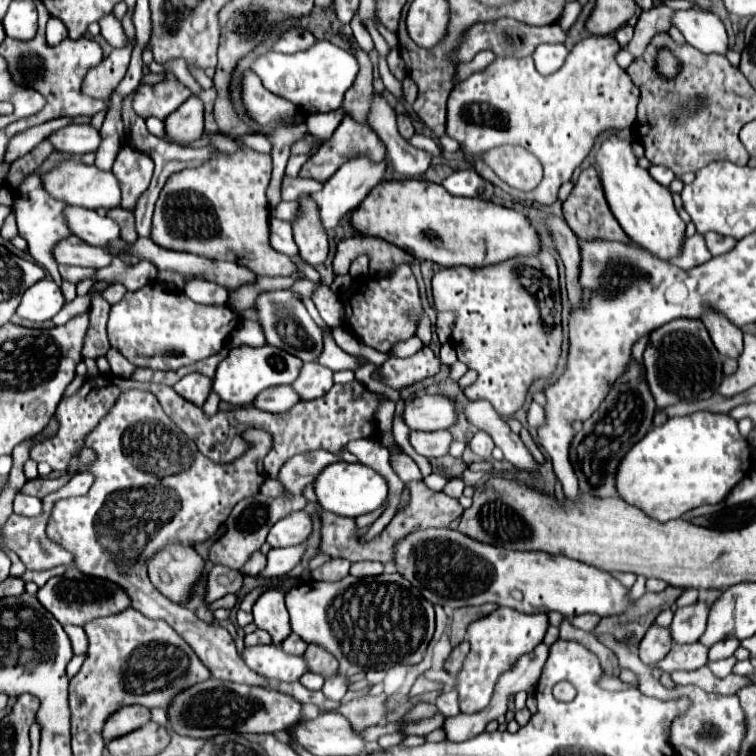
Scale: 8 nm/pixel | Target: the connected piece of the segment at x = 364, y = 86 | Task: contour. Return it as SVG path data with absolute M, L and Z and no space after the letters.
M354 49L354 57L358 59L360 71L358 71L358 79L346 91L342 107L356 121L366 121L366 113L368 113L368 107L370 107L370 101L372 101L372 95L374 95L374 87L372 87L372 61L370 61L368 53L362 51L362 49Z

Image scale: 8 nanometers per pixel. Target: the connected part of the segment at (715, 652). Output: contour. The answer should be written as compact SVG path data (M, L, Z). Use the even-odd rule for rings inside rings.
M722 639L722 641L718 641L716 645L710 647L708 661L720 661L720 659L732 657L734 651L738 649L738 645L740 645L740 641L736 641L736 639Z

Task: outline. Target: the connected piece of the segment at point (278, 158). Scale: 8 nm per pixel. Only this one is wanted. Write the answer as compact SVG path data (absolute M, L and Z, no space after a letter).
M298 125L298 127L276 127L270 133L266 133L266 139L272 145L272 175L270 184L266 191L266 197L269 207L272 209L281 198L281 182L285 173L286 161L290 157L290 145L296 143L298 139L302 139L302 135L306 135L306 125Z

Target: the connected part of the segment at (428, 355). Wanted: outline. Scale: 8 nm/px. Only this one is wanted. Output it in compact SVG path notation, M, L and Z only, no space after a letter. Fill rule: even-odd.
M422 347L418 353L414 353L412 357L406 357L406 359L390 357L380 369L384 383L392 389L402 389L416 381L432 377L438 371L440 371L440 361L432 353L430 347Z

